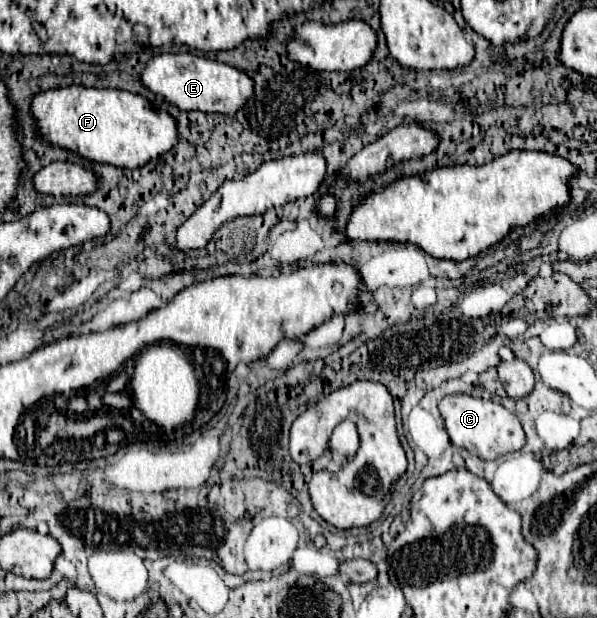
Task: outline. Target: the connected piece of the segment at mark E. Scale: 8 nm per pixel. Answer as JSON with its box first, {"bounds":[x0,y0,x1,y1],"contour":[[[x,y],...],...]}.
{"bounds":[140,54,252,114],"contour":[[[160,54],[148,60],[140,76],[142,86],[150,88],[150,92],[160,94],[172,106],[180,110],[200,110],[200,112],[218,112],[218,114],[234,114],[248,98],[252,88],[250,76],[238,72],[236,68],[200,58],[196,54]]]}

